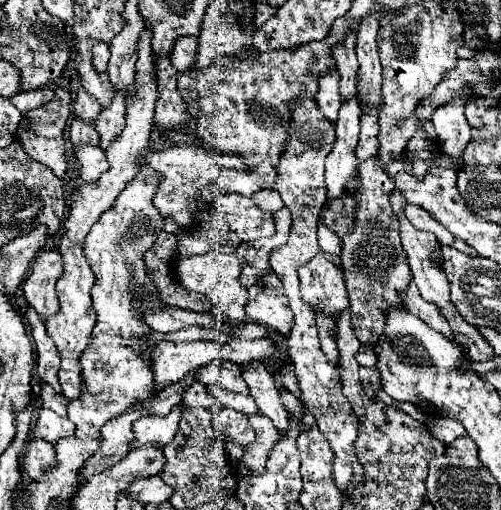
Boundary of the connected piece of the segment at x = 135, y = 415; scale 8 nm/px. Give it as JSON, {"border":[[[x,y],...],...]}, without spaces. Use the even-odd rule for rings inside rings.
{"border":[[[130,411],[126,415],[120,415],[116,419],[110,419],[102,429],[102,447],[80,467],[80,473],[84,477],[92,477],[100,471],[106,471],[108,467],[120,463],[128,451],[132,449],[132,423],[140,417],[148,415],[148,411]]]}

